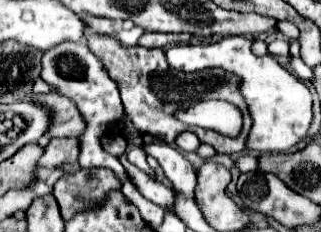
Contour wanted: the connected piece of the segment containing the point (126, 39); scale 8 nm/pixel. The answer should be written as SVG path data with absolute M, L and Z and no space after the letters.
M135 25L131 31L119 31L115 37L117 37L123 45L137 45L137 39L139 39L143 33L145 33L145 31Z

